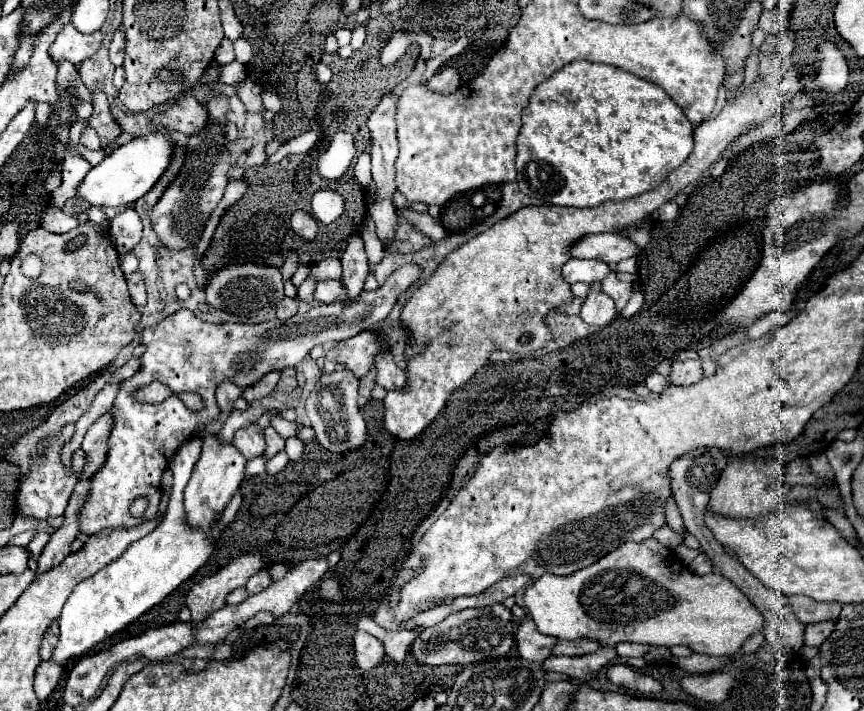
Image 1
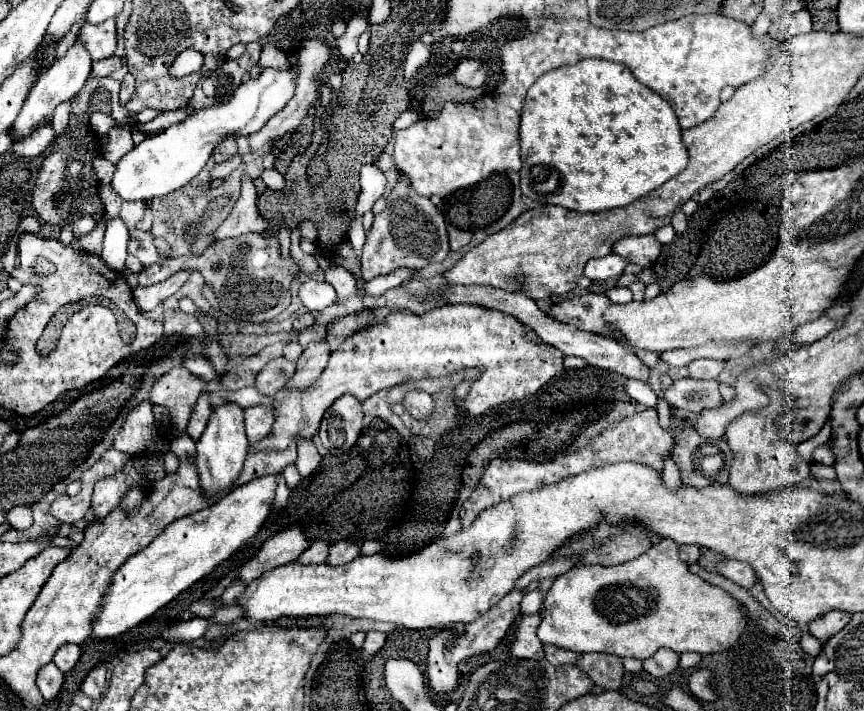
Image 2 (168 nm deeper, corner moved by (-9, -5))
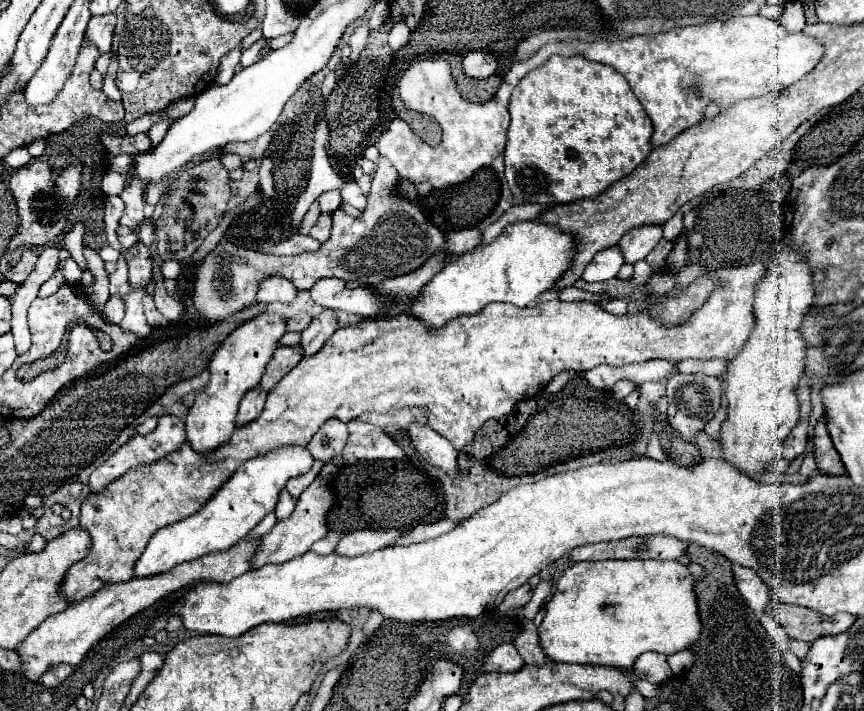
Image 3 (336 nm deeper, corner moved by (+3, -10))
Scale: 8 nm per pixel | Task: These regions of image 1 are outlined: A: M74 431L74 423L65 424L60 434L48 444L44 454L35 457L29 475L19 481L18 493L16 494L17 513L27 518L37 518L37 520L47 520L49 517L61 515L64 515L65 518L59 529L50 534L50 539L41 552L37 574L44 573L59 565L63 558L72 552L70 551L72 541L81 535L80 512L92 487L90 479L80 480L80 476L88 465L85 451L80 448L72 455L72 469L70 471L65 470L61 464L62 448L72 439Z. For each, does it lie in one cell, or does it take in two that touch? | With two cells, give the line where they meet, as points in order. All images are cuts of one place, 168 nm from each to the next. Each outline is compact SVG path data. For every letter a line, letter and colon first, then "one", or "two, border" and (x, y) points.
A: two, border (79, 479), (72, 488), (72, 493), (63, 512), (64, 514)

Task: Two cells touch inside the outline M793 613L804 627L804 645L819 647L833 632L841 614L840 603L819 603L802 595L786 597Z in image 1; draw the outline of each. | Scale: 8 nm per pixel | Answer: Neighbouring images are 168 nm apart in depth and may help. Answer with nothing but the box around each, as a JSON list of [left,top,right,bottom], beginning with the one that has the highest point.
[[786,595,842,625],[804,620,835,647]]

